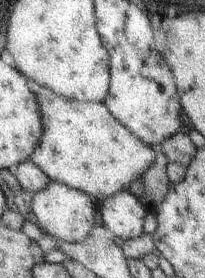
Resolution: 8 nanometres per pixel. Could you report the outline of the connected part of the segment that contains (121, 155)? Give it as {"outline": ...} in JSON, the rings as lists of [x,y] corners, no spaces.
{"outline":[[[29,81],[28,86],[38,105],[42,123],[41,140],[28,160],[51,182],[59,182],[101,201],[141,178],[155,159],[151,147],[139,141],[105,109],[102,102],[67,99]]]}

